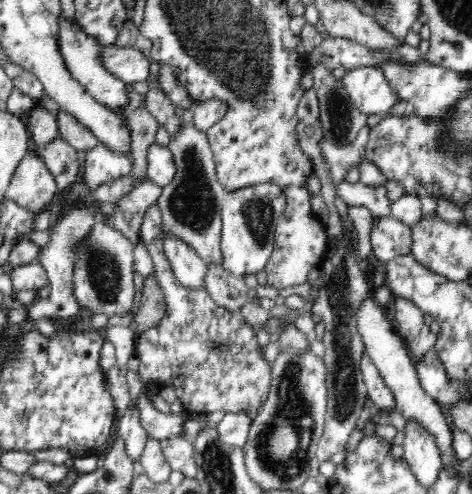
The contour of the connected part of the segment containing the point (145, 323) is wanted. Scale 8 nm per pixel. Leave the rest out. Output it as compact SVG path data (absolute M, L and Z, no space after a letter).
M154 274L145 278L143 291L137 296L138 312L132 316L130 328L140 334L156 327L164 317L164 293Z

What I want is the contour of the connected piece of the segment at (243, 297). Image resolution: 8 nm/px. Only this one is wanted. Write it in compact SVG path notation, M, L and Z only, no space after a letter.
M211 263L206 266L204 291L214 300L218 307L240 313L244 304L251 302L248 297L249 288L242 277L228 274L223 266Z

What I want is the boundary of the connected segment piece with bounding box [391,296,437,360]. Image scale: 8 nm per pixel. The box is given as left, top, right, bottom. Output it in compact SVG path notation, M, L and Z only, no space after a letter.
M394 296L391 303L391 308L396 310L394 312L394 320L398 324L398 335L400 335L405 341L405 345L409 348L409 355L413 360L420 360L428 350L435 346L437 341L437 333L430 331L430 327L426 326L424 323L424 313L420 308L405 298L400 298L399 296Z

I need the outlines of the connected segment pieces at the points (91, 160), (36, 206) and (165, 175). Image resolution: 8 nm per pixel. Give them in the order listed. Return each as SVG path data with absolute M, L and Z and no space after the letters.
M98 144L84 154L85 183L92 191L100 184L114 182L118 178L129 176L133 162L126 155L114 152L104 145Z
M28 153L18 163L5 198L39 214L50 207L58 192L56 180L43 159L37 153Z
M154 142L148 146L147 180L160 187L167 186L176 175L176 163L172 158L172 151Z

